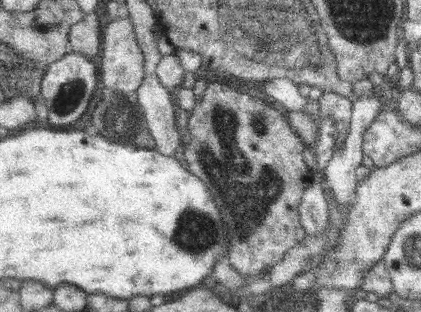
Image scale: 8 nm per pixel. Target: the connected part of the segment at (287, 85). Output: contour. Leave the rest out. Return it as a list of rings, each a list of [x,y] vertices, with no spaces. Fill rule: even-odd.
[[[276,78],[268,80],[266,86],[260,86],[264,95],[268,95],[274,104],[282,107],[285,111],[302,112],[309,100],[299,92],[298,84],[290,78]]]

